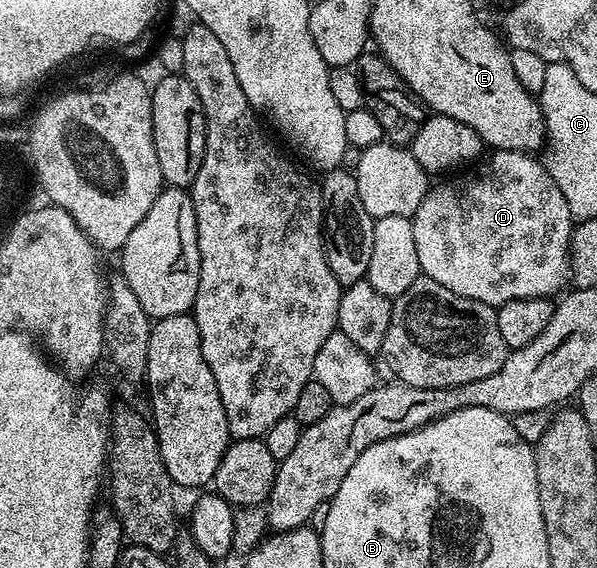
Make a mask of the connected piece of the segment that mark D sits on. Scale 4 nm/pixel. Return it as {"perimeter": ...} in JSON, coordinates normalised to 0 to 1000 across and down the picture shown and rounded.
{"perimeter":[[[826,266],[821,280],[801,285],[787,308],[767,306],[767,315],[752,315],[734,329],[720,327],[702,361],[700,371],[690,380],[695,403],[695,440],[702,445],[702,467],[707,486],[722,495],[735,495],[742,509],[755,509],[755,516],[769,516],[769,523],[782,523],[789,530],[814,533],[827,544],[844,537],[849,530],[869,530],[871,526],[916,526],[945,514],[950,505],[953,481],[953,426],[960,415],[963,387],[956,368],[950,368],[950,347],[936,340],[936,326],[916,305],[911,285],[905,278],[876,266]]]}

